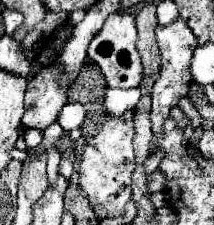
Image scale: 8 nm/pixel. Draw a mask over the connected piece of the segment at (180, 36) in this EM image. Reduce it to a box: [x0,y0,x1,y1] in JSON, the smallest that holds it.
[151,16,197,136]

